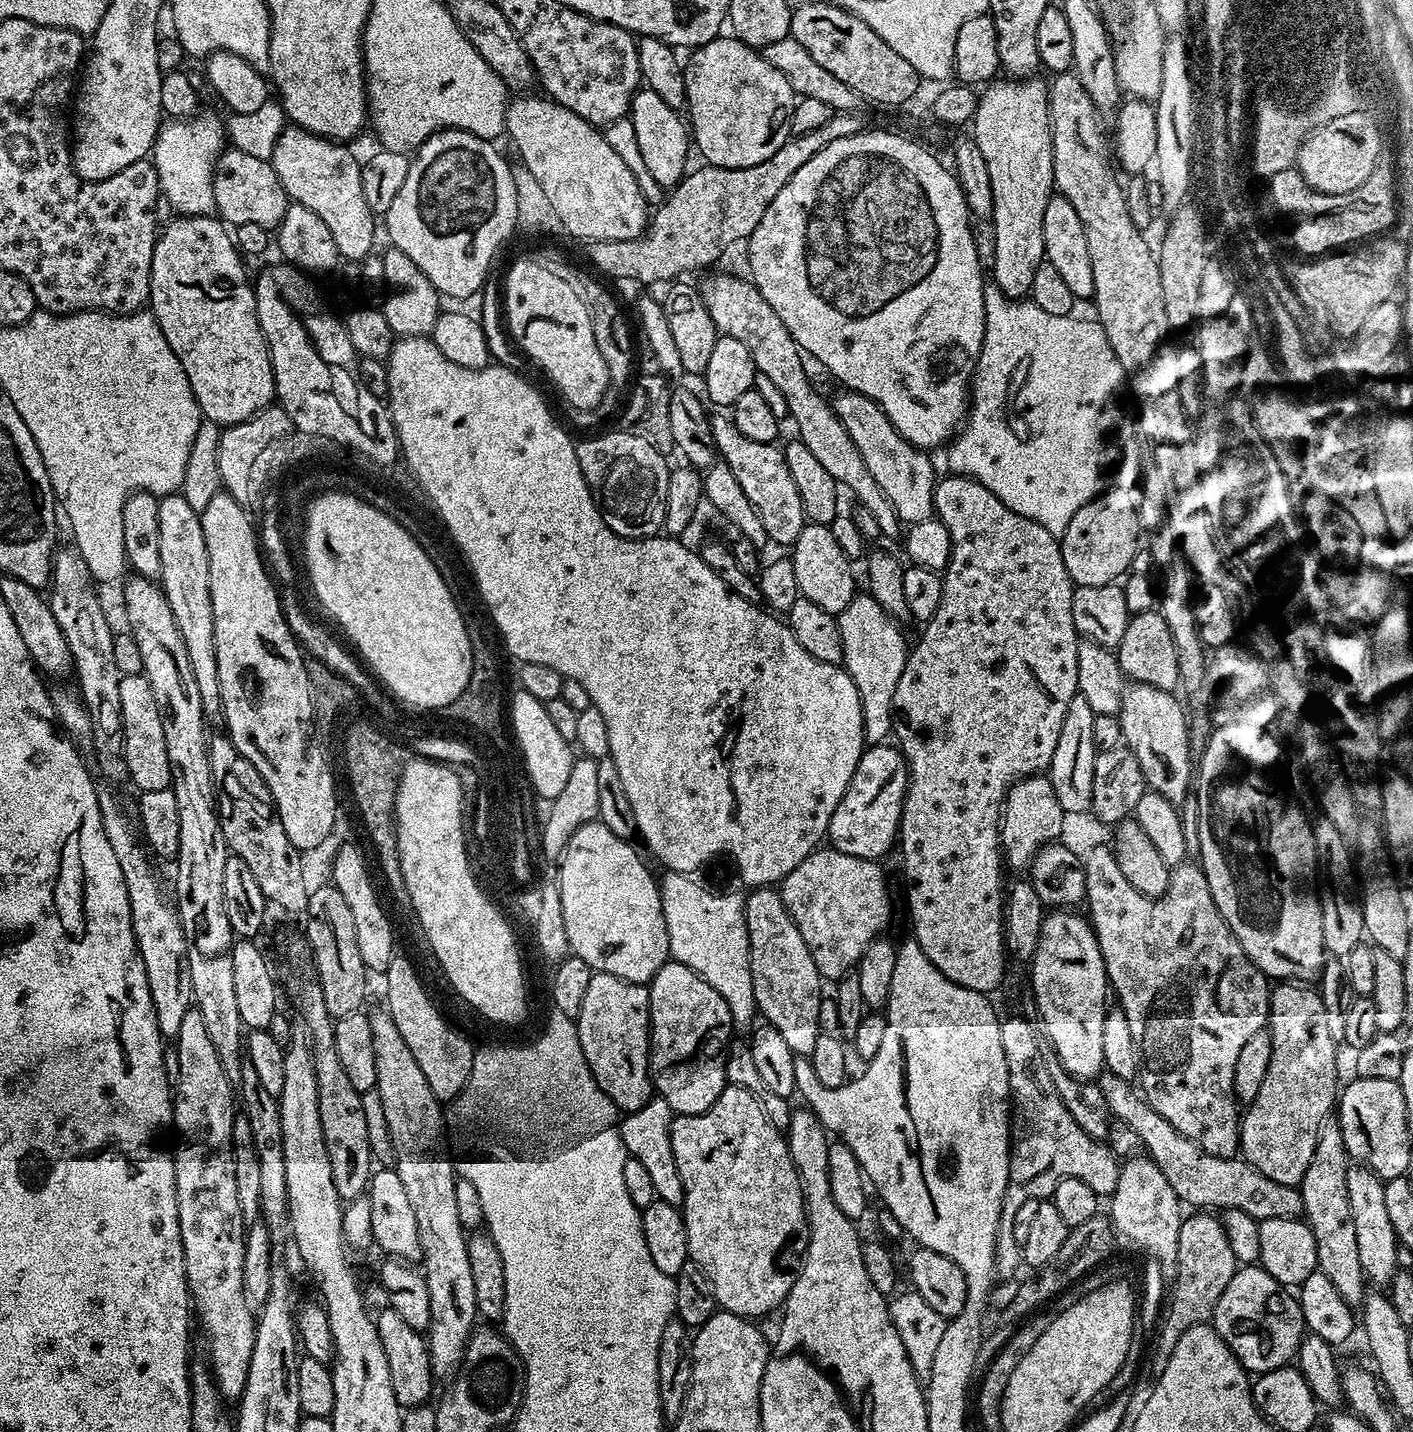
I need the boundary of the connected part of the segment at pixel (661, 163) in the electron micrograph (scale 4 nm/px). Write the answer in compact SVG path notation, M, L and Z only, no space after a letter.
M647 86L641 87L632 97L630 117L634 126L636 154L642 168L644 166L652 175L653 182L661 184L664 190L675 188L689 167L690 128L685 117L677 109L666 106L666 102L662 102L662 98L658 98L658 94Z

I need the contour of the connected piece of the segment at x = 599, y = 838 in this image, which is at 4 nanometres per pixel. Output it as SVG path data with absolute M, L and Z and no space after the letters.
M599 822L583 824L570 838L568 845L564 847L563 856L559 857L560 877L558 877L558 883L560 886L560 901L562 902L562 918L566 918L568 947L574 955L585 960L592 967L593 972L614 974L626 982L647 985L654 978L654 974L658 974L660 967L668 963L670 953L668 951L668 935L666 934L666 918L662 914L660 885L657 877L655 875L652 877L651 870L644 865L643 858L631 848L632 846L629 841L618 838L618 834L610 834L610 830L606 830L604 824Z

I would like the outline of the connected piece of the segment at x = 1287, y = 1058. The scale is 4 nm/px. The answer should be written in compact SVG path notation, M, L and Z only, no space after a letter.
M1280 982L1271 989L1266 1028L1272 1031L1272 1053L1260 1089L1243 1113L1239 1151L1266 1178L1296 1186L1314 1158L1318 1122L1330 1115L1338 1100L1338 1042L1330 1038L1319 991L1300 982Z

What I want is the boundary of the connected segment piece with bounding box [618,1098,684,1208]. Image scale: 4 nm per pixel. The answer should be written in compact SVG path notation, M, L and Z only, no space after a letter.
M653 1098L638 1110L627 1113L619 1121L620 1137L624 1143L624 1151L629 1157L642 1162L643 1168L651 1177L651 1185L656 1191L655 1199L670 1202L670 1206L680 1208L684 1203L684 1187L678 1174L678 1166L674 1162L674 1146L672 1145L672 1107L664 1100Z

